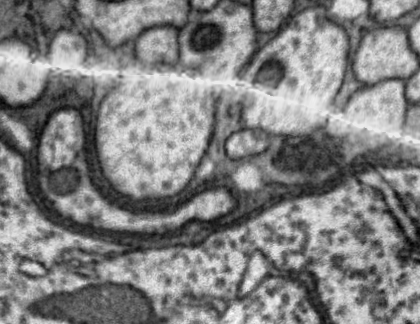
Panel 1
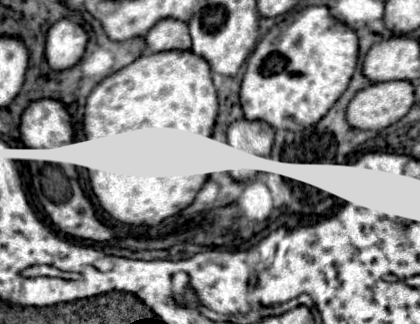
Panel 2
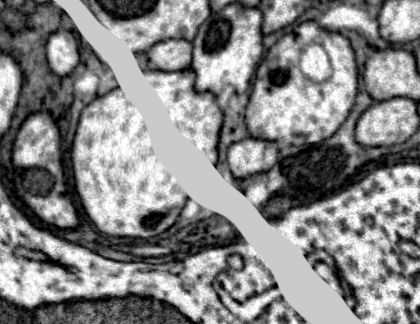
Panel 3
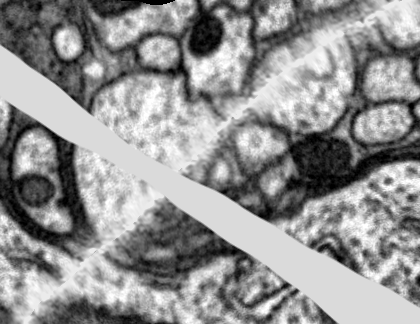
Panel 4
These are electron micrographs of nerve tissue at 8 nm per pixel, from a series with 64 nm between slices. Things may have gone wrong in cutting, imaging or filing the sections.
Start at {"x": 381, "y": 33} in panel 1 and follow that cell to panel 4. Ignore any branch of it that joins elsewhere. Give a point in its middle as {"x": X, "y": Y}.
{"x": 388, "y": 79}

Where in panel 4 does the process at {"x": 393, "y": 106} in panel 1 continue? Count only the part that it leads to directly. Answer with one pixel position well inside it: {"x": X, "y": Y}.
{"x": 384, "y": 124}

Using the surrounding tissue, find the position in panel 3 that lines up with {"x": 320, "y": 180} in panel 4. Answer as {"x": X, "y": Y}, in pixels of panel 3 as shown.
{"x": 307, "y": 193}

